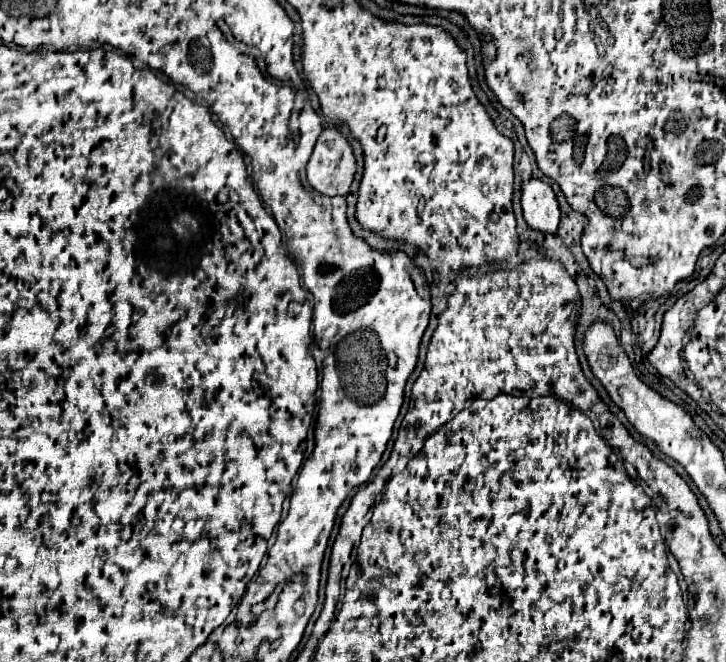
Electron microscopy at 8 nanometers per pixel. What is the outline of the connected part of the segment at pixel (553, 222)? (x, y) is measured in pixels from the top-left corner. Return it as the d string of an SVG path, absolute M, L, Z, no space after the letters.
M530 178L522 182L522 210L530 228L540 232L556 232L560 224L560 208L550 184Z

